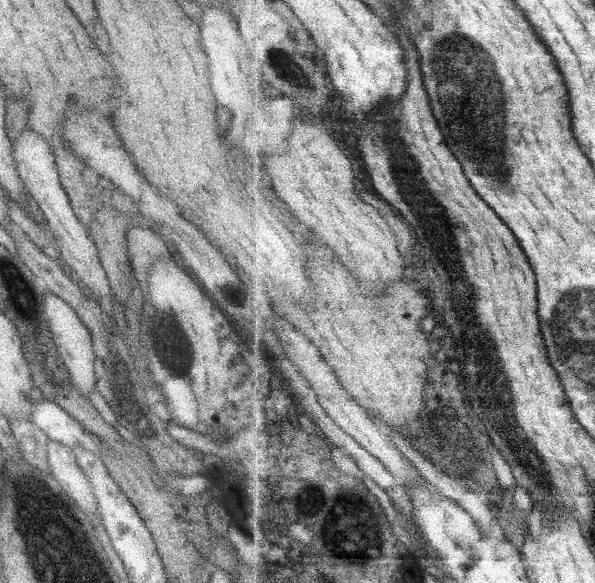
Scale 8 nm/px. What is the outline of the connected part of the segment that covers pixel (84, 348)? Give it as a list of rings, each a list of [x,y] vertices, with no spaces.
[[[53,293],[45,294],[44,297],[44,317],[49,325],[53,344],[56,352],[64,364],[67,373],[69,373],[70,381],[76,388],[76,391],[87,397],[87,394],[96,389],[101,376],[94,371],[93,348],[90,340],[90,330],[83,324],[78,314],[67,304]]]

